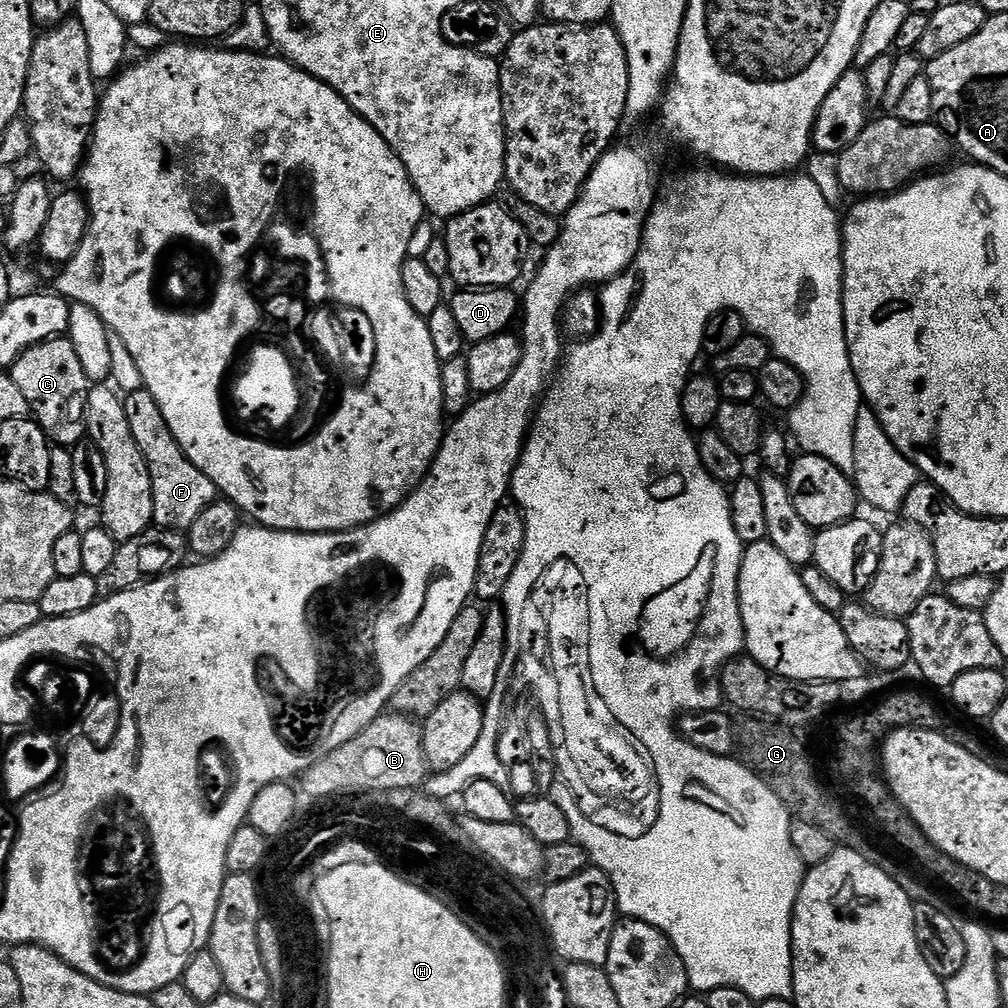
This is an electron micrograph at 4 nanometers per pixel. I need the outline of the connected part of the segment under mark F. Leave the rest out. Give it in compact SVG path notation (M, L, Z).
M142 387L123 397L126 410L126 422L130 422L130 434L134 434L134 442L138 442L138 450L142 450L142 458L146 458L146 466L150 470L150 486L154 498L154 514L152 523L158 528L169 528L175 532L184 532L213 504L218 493L214 482L186 458L182 446L174 438L170 426L166 426L166 418L162 418L162 410L158 402L154 402L154 394Z

